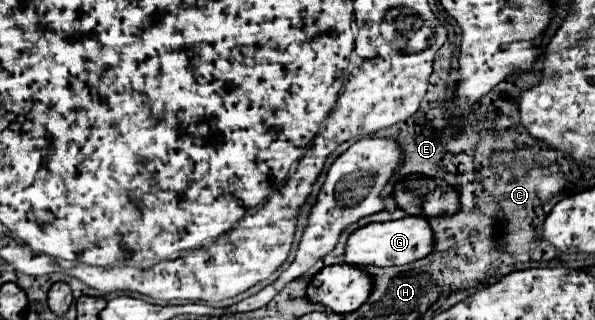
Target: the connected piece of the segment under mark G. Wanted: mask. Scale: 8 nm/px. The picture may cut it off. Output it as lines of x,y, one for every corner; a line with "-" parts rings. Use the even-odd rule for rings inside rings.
402,217
398,221
386,223
368,223
356,229
348,241
344,251
344,263
354,267
378,265
378,267
392,267
392,265
406,265
416,259
426,257
432,251
432,231
426,217

